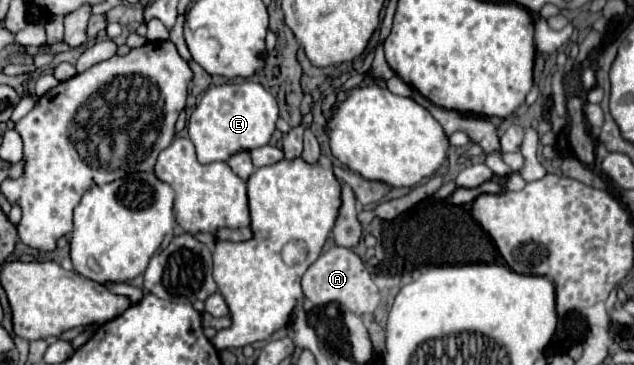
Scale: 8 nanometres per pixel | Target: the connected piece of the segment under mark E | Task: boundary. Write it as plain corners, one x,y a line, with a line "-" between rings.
227,83
209,87
189,117
189,137
197,149
199,163
227,161
237,151
251,151
259,145
267,145
277,123
277,101
259,83

